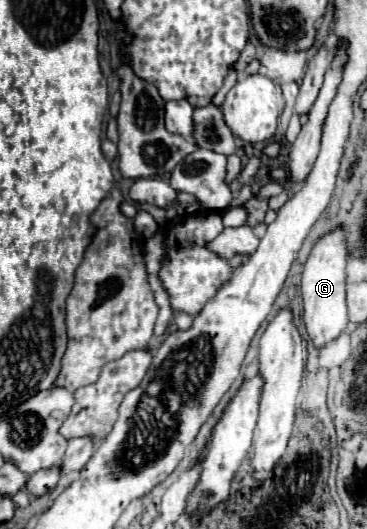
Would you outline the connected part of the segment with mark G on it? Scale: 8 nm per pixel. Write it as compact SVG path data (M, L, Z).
M335 226L331 232L321 236L305 262L301 282L301 294L305 306L303 318L315 346L325 346L329 340L337 338L349 324L345 310L345 262L347 262L347 244L345 244L345 230L341 226Z

